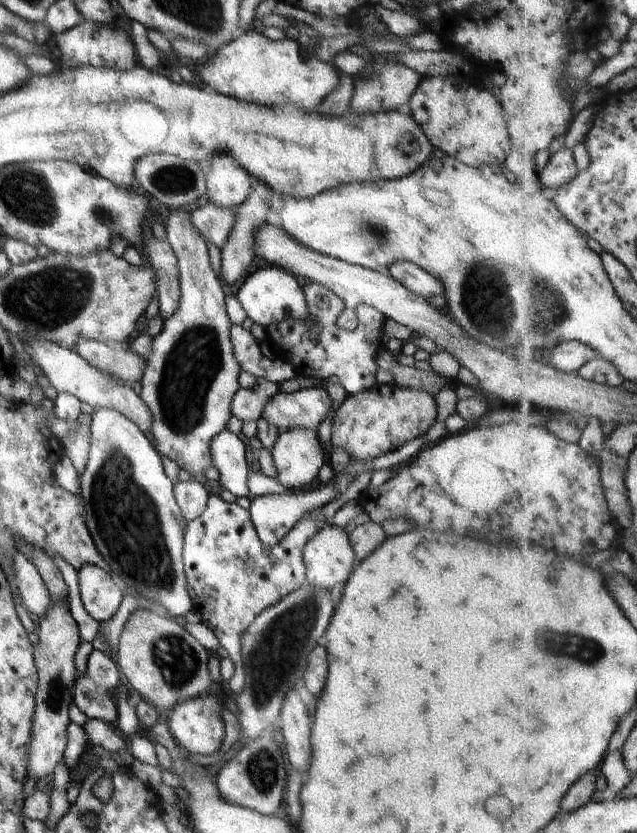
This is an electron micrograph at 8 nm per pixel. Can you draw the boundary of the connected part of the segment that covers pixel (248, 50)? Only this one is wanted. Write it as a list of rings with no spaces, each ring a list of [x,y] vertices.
[[[252,27],[236,40],[218,48],[214,56],[208,55],[197,67],[197,72],[204,84],[214,88],[218,94],[269,107],[298,104],[308,111],[315,111],[340,82],[336,68],[331,62],[320,61],[313,48],[306,49],[301,42],[288,38],[268,40]]]

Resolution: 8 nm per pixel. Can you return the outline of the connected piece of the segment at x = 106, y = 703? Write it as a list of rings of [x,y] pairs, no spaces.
[[[94,650],[88,656],[87,667],[84,673],[80,673],[73,688],[73,703],[89,719],[102,720],[105,723],[115,723],[117,719],[117,706],[113,702],[108,690],[120,688],[120,678],[122,672],[119,666],[106,654],[99,650]]]

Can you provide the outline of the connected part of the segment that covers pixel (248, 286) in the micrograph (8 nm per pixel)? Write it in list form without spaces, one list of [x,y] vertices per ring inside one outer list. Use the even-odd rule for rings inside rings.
[[[270,266],[270,268],[260,268],[250,274],[235,297],[254,324],[259,324],[264,328],[274,323],[290,322],[290,320],[312,326],[315,322],[310,317],[310,310],[308,310],[302,288],[300,280],[294,278],[292,274],[284,272],[281,268]]]

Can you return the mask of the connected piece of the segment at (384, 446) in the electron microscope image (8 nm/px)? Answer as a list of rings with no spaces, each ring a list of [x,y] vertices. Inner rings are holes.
[[[378,382],[370,390],[347,395],[333,417],[330,446],[344,450],[350,458],[360,462],[368,462],[392,452],[422,436],[433,425],[436,418],[434,398],[424,390],[410,390],[396,384]]]

